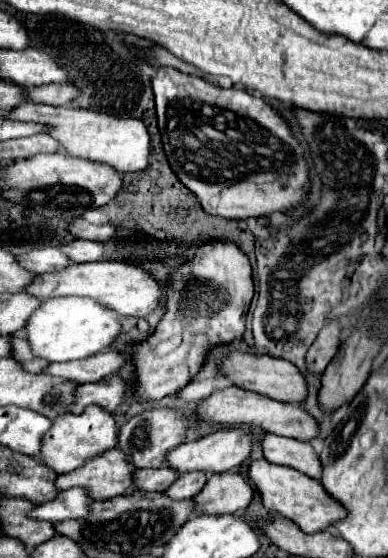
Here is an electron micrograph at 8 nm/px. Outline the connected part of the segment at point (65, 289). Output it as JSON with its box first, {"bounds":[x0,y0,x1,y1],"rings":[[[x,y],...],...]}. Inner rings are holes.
{"bounds":[25,262,161,316],"rings":[[[87,262],[87,264],[71,264],[61,272],[37,274],[37,280],[25,288],[27,294],[45,300],[53,296],[89,296],[105,308],[113,308],[121,316],[147,316],[157,308],[161,298],[161,290],[151,274],[145,270],[125,264],[125,262]]]}

